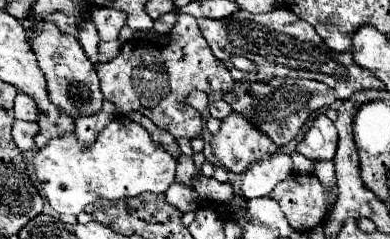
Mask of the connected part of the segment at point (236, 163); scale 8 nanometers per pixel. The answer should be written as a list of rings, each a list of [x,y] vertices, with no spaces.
[[[231,113],[221,121],[219,133],[213,135],[211,151],[223,169],[243,173],[251,163],[277,153],[277,145],[259,133],[241,113]]]

